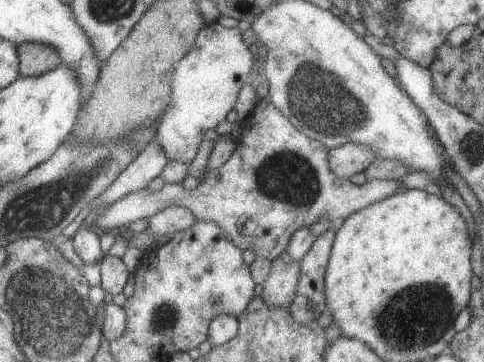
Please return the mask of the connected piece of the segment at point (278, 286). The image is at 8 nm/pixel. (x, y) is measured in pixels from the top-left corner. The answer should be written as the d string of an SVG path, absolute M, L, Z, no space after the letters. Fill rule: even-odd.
M286 252L274 262L272 273L264 284L262 296L273 306L291 307L298 297L303 263L295 260L290 252Z

